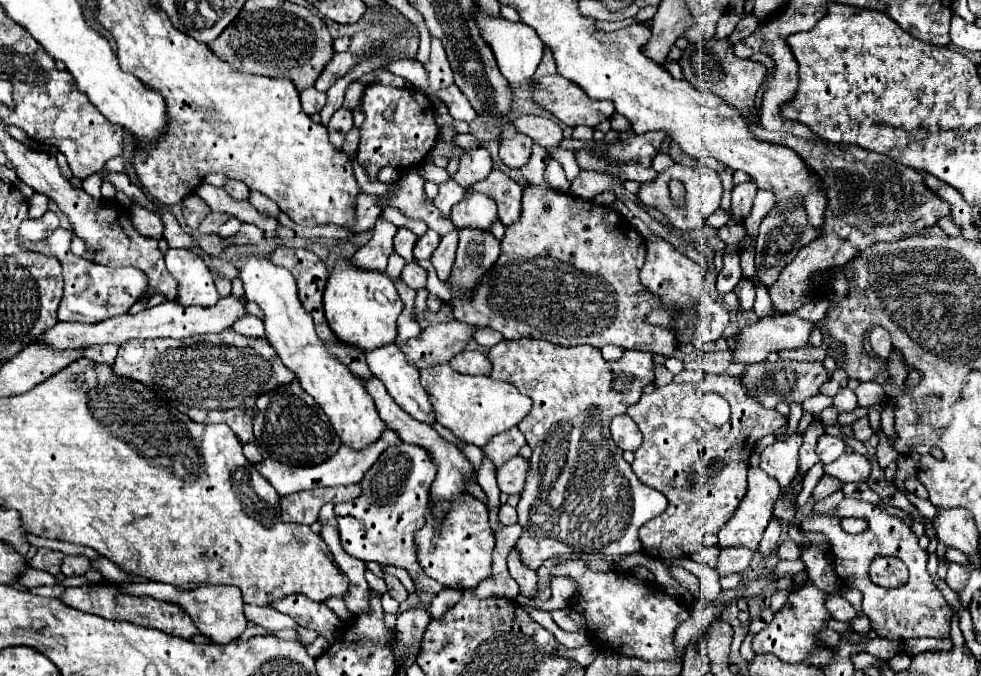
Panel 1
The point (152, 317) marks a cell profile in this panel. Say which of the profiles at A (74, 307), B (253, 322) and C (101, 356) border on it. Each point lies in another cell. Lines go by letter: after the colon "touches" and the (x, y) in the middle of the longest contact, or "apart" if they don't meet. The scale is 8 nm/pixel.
A: touches (93, 322)
B: touches (238, 318)
C: touches (101, 345)

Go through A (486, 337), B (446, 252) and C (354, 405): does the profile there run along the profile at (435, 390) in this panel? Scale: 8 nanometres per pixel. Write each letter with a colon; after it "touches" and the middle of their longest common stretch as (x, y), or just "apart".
A: apart
B: apart
C: apart

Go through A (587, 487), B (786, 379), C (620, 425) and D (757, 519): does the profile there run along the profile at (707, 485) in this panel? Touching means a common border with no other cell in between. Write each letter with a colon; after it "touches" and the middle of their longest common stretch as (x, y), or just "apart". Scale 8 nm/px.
A: touches (654, 516)
B: touches (754, 395)
C: touches (639, 430)
D: touches (743, 495)

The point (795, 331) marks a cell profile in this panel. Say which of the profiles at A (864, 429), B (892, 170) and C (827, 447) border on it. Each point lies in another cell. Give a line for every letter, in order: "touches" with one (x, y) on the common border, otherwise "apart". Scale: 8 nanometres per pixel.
A: apart
B: touches (784, 314)
C: apart

